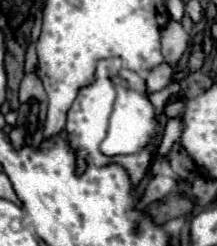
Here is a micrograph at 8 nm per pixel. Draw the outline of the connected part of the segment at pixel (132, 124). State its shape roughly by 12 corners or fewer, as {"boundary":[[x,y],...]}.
{"boundary":[[112,77],[116,105],[106,157],[140,153],[154,141],[158,119],[148,97]]}

